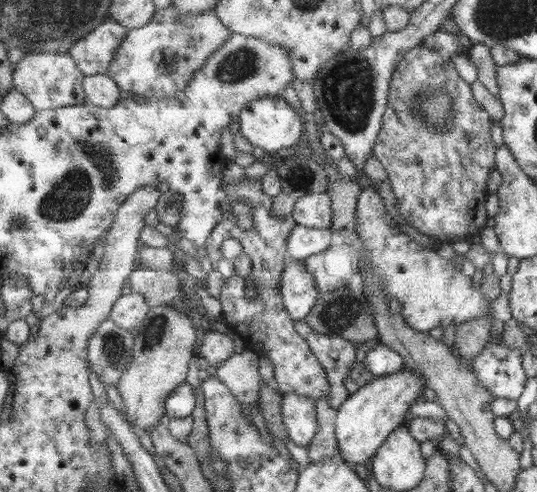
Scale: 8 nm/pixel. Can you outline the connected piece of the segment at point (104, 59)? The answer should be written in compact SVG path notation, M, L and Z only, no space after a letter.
M108 16L102 24L73 44L70 55L85 75L107 74L117 48L128 31Z

